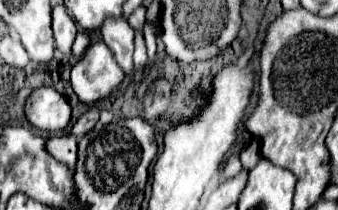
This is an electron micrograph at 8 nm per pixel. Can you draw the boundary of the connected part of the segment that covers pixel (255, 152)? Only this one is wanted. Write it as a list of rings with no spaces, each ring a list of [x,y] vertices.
[[[252,136],[240,152],[240,162],[246,170],[252,170],[258,160],[260,160],[260,142],[258,142],[258,138]]]

